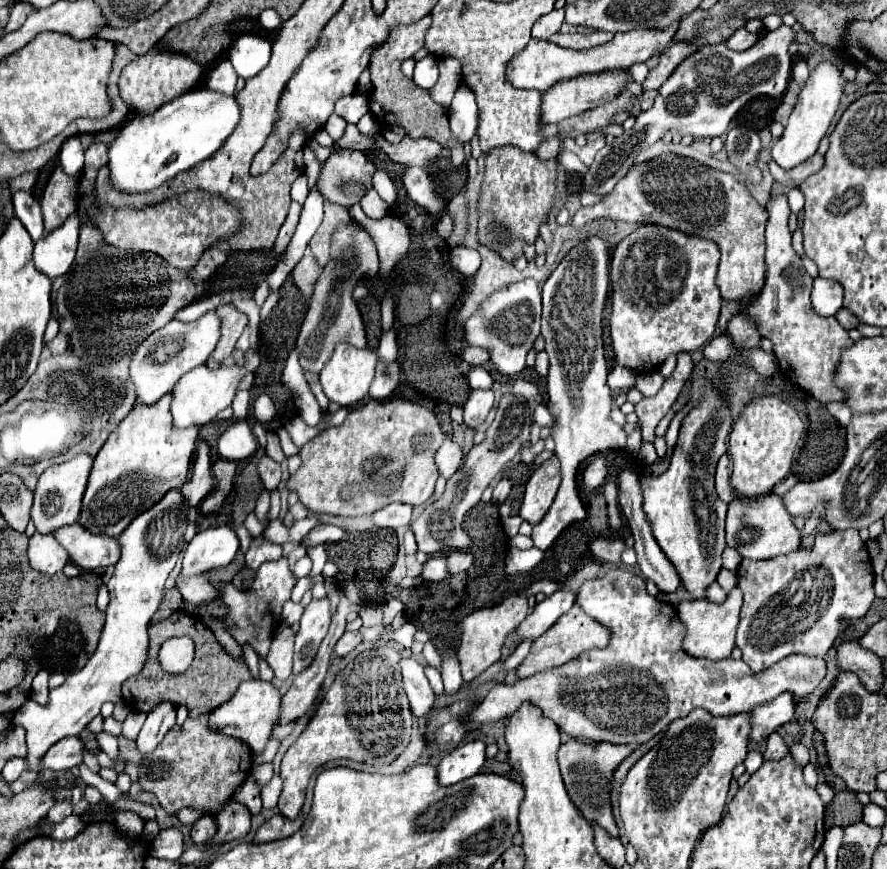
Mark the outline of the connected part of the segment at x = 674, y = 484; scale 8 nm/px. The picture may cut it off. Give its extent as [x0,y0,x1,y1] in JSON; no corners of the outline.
[642,379,732,599]

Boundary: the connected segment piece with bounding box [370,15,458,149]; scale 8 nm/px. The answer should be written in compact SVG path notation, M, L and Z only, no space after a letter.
M430 15L420 19L418 23L412 25L400 25L394 31L390 31L388 41L378 47L372 55L372 63L370 63L370 73L372 73L372 83L374 83L374 93L370 95L370 111L376 115L376 119L382 125L394 125L400 123L404 125L406 133L412 139L420 139L420 137L428 137L438 141L442 147L446 149L454 149L458 147L456 139L450 139L450 127L448 127L448 115L442 109L442 105L434 103L428 95L426 89L420 89L412 79L408 79L402 71L400 71L400 61L414 55L420 45L424 43L424 35L430 27Z

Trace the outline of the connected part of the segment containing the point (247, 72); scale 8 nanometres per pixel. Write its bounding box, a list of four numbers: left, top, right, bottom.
[230,33,272,79]

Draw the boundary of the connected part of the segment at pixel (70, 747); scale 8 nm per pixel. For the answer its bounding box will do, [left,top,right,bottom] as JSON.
[42,737,86,771]

